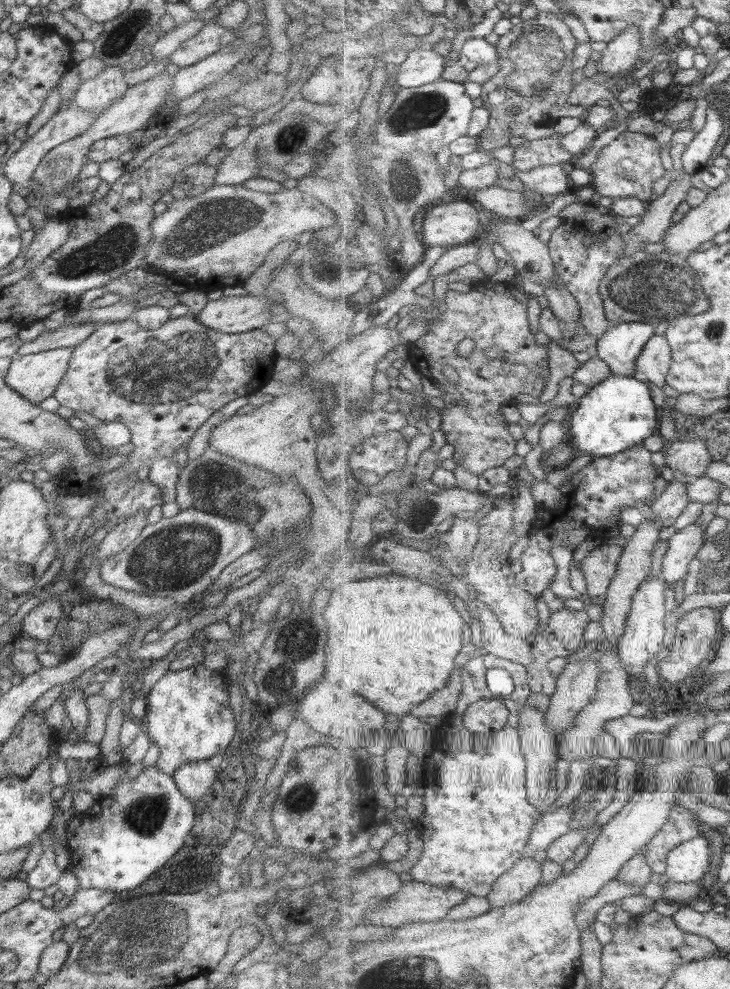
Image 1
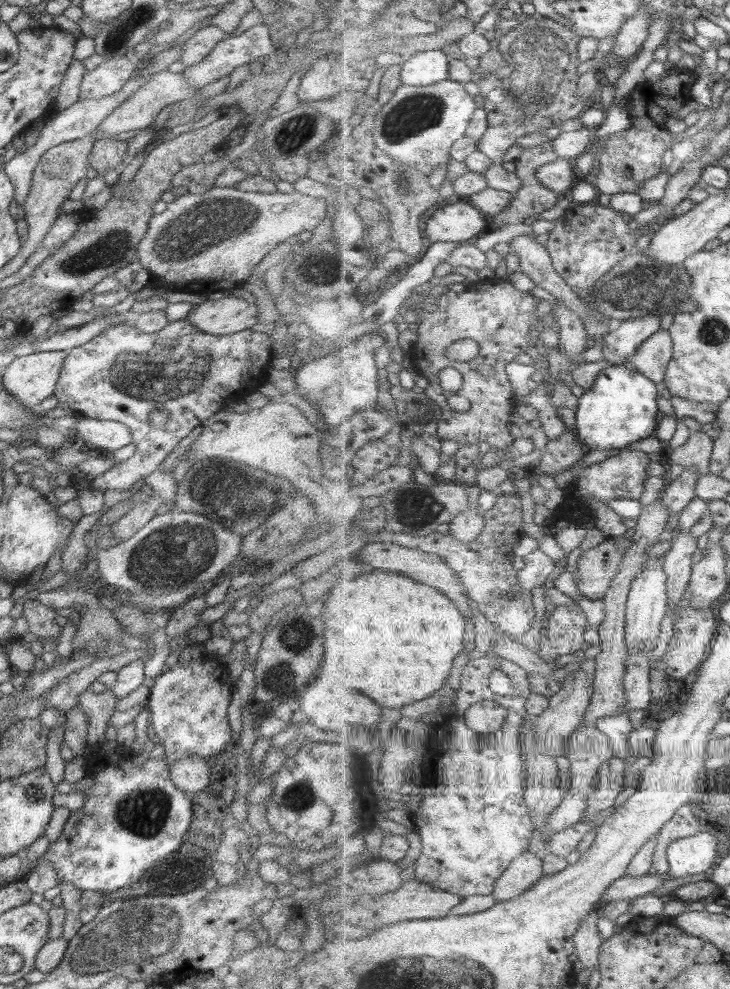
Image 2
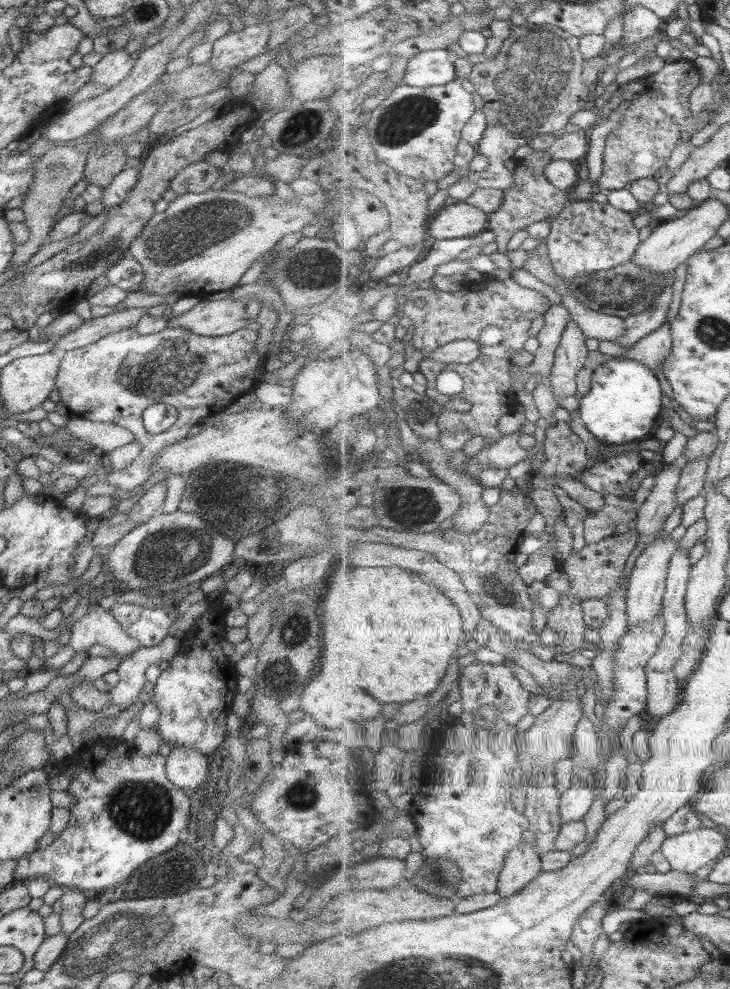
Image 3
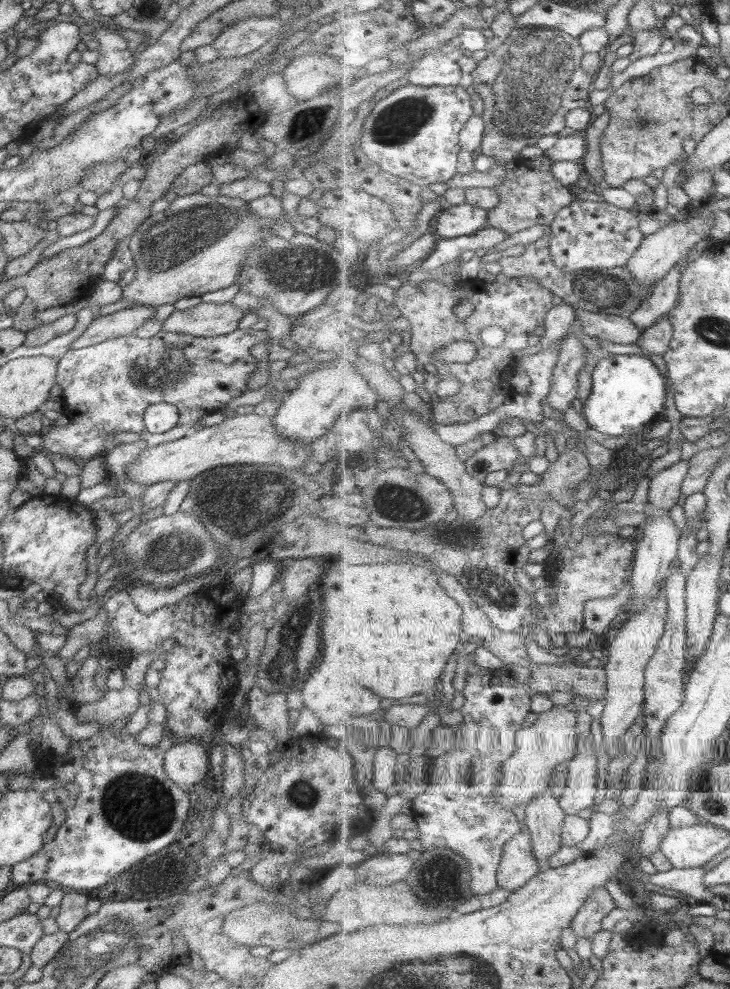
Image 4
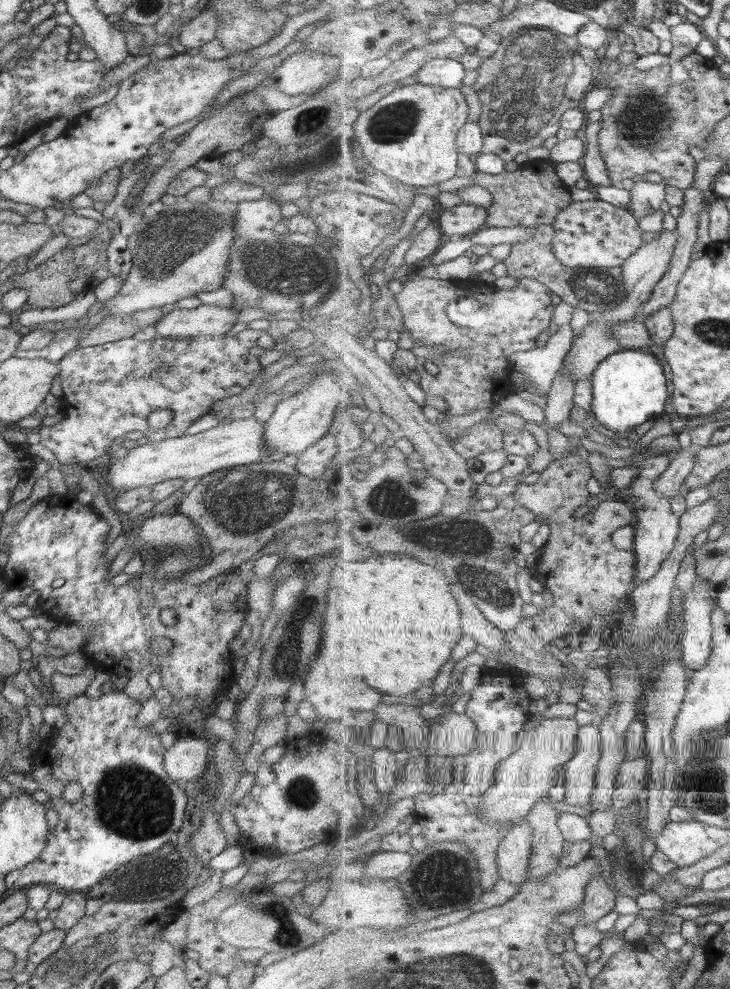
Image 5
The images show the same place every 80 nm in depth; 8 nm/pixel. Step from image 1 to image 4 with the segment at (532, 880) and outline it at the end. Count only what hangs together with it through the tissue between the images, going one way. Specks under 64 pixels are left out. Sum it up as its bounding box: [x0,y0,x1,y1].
[498,831,541,891]

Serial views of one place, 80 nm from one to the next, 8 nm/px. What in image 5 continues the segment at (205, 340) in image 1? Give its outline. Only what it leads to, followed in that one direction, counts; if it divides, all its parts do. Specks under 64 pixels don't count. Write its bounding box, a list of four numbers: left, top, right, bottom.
[39,330,275,464]

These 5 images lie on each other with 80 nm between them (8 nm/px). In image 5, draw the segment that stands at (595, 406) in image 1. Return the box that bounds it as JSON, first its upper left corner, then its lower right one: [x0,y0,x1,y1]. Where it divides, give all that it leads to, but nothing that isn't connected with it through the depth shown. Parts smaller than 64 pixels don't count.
[591,349,669,433]

